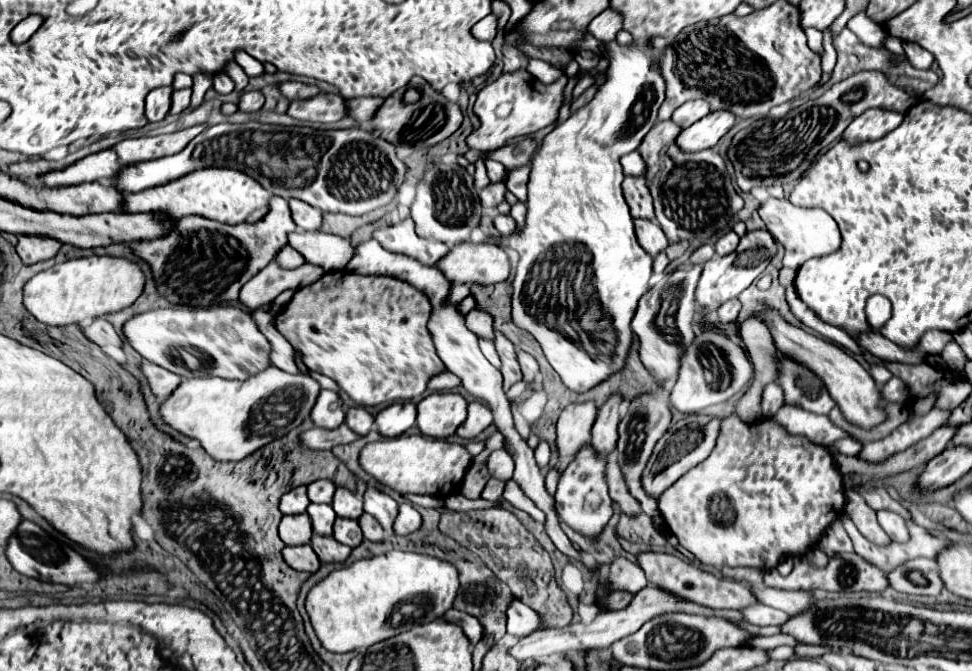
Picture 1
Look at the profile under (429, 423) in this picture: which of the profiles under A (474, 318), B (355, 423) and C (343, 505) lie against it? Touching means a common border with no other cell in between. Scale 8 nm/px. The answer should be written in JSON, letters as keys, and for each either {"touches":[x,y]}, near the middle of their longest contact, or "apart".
{"A":"apart","B":"apart","C":"apart"}

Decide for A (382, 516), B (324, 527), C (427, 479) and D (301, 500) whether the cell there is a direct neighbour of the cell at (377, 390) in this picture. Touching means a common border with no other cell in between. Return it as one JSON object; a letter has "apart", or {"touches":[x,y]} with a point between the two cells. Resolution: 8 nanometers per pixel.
{"A":"apart","B":"apart","C":"apart","D":"apart"}

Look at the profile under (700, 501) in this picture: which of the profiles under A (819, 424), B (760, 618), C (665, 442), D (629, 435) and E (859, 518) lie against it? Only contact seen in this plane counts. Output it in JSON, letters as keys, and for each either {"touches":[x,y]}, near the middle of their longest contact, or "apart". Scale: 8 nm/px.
{"A":{"touches":[797,435]},"B":"apart","C":{"touches":[697,464]},"D":{"touches":[657,506]},"E":{"touches":[845,501]}}

